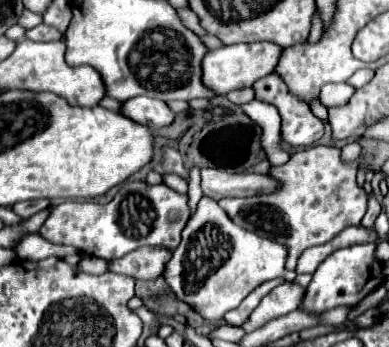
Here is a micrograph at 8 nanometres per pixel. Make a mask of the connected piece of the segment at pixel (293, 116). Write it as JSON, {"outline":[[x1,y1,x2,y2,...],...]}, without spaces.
{"outline":[[272,72,268,78,260,78,254,86,254,98,274,104,282,118,280,136,286,144,310,146,324,134,324,124,310,112,308,104,290,92,286,82,278,72]]}

